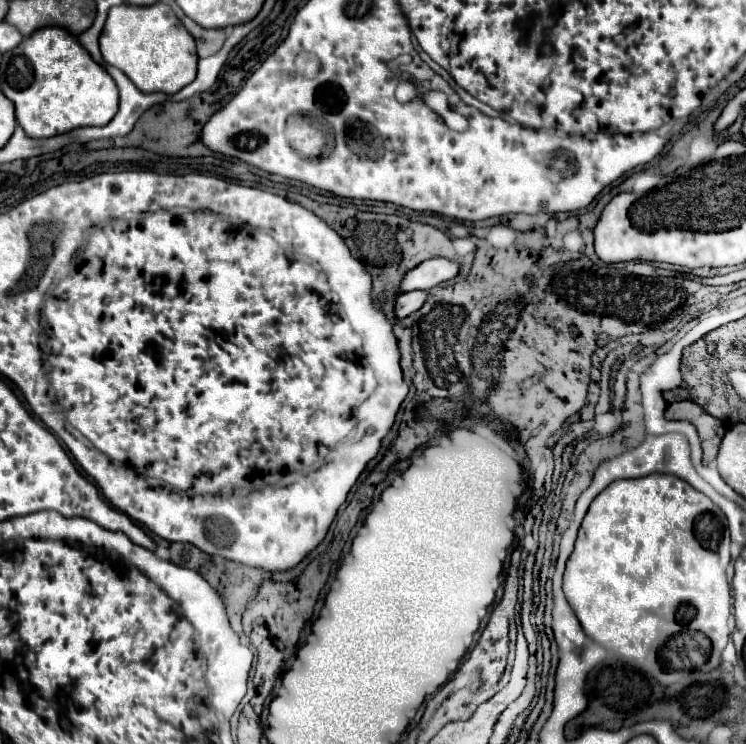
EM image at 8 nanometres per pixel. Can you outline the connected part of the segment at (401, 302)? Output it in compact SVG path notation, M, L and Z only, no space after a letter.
M410 291L410 293L402 293L396 299L396 317L408 317L410 313L418 311L420 305L426 301L428 291Z

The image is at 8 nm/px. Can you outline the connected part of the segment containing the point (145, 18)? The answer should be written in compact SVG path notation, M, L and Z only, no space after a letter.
M158 1L150 7L124 3L120 7L110 9L102 37L100 51L106 63L124 71L138 89L150 93L176 93L196 77L196 49L194 37L182 29L182 23L170 9L170 5Z

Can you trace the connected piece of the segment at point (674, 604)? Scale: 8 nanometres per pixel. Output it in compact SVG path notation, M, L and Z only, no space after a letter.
M652 473L640 479L622 479L610 483L590 505L580 529L578 539L574 545L574 551L566 563L564 571L564 595L574 609L578 621L582 623L588 637L592 637L596 643L600 643L604 649L612 649L628 659L646 663L646 671L660 683L660 685L672 685L684 677L688 677L690 671L712 671L720 665L722 651L728 643L728 617L730 617L730 587L726 579L726 565L730 563L730 533L726 525L726 517L718 505L714 505L704 493L682 481L674 475L662 475Z

